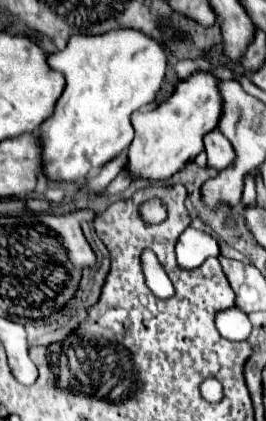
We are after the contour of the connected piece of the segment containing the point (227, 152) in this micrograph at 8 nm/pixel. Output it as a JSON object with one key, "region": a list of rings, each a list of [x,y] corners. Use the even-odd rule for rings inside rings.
{"region":[[[218,129],[210,131],[204,137],[204,145],[206,145],[206,153],[208,153],[208,167],[222,171],[234,163],[236,151],[234,151],[232,143]]]}

